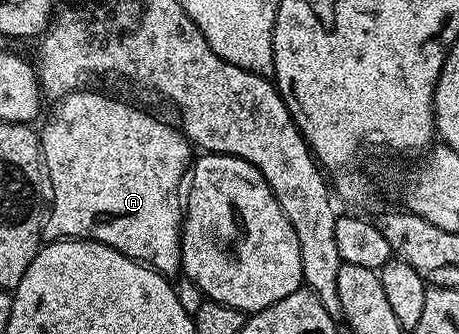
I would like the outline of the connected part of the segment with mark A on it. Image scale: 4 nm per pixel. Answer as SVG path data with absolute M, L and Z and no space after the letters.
M76 91L65 97L58 98L55 110L51 118L44 123L39 133L39 147L43 150L43 168L46 180L49 182L49 212L46 214L43 231L41 234L44 242L50 243L60 239L82 239L85 241L100 241L102 245L113 247L121 251L126 257L132 257L134 261L142 261L143 264L151 266L152 269L171 279L182 270L181 263L181 239L183 238L183 215L184 206L181 204L181 193L179 197L179 184L184 184L185 174L193 161L193 146L183 133L182 128L174 124L166 125L158 121L151 113L130 105L127 101L118 101L115 97L106 97L103 93L87 93L88 91Z

